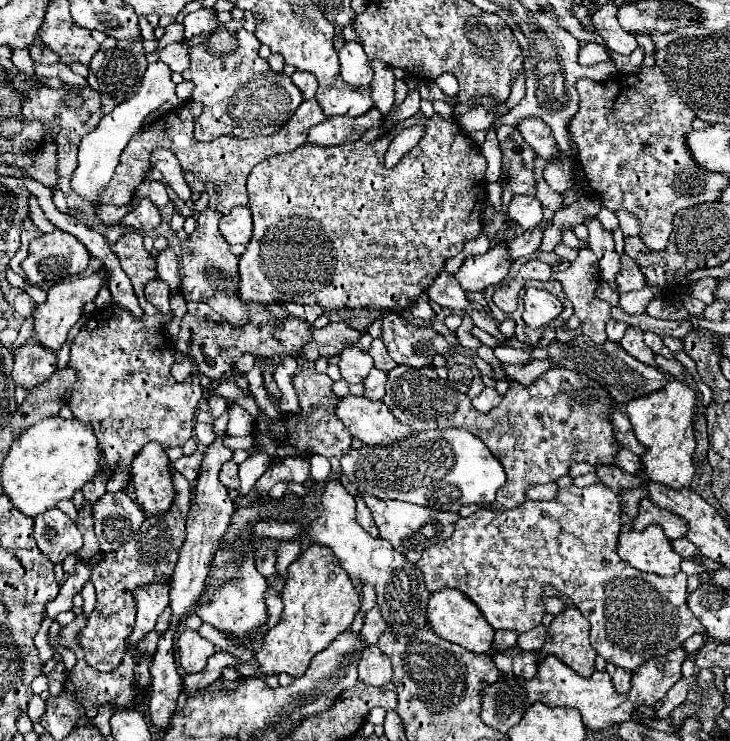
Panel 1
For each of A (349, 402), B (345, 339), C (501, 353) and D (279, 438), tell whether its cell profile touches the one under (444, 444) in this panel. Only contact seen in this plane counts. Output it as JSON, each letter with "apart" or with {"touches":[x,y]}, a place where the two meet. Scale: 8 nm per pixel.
{"A":{"touches":[388,443]},"B":"apart","C":"apart","D":{"touches":[341,458]}}

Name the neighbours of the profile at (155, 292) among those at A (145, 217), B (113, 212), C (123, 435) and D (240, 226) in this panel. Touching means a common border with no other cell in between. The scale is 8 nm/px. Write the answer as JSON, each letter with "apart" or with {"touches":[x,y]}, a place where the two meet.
{"A":"apart","B":"apart","C":{"touches":[149,301]},"D":"apart"}

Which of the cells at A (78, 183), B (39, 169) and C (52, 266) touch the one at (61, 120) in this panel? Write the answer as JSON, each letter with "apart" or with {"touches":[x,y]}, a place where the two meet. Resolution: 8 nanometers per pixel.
{"A":{"touches":[79,144]},"B":{"touches":[56,156]},"C":"apart"}

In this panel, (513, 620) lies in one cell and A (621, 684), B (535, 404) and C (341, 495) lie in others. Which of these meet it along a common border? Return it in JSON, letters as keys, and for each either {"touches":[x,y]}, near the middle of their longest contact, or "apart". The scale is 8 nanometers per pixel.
{"A":{"touches":[620,667]},"B":{"touches":[507,509]},"C":{"touches":[423,578]}}

